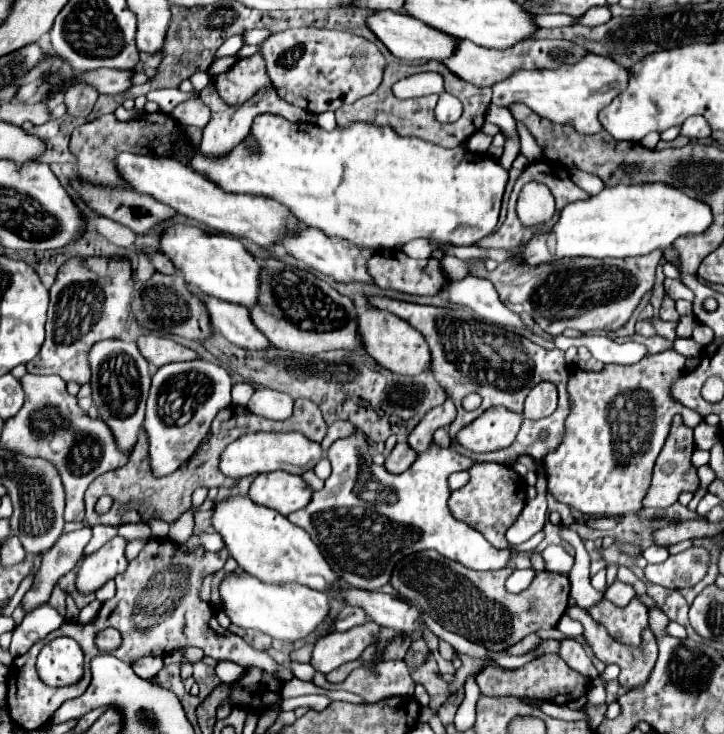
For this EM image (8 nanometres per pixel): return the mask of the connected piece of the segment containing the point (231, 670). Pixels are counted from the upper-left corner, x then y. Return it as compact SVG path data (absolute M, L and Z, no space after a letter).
M218 661L218 665L216 665L216 675L220 677L222 683L238 681L244 673L246 673L244 667L240 667L236 663L230 663L230 661Z

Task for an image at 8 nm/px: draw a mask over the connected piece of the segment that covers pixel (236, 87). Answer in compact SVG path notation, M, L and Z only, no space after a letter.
M252 55L238 59L230 71L216 77L216 89L226 103L244 103L250 99L260 87L270 85L266 75L266 63L262 55Z

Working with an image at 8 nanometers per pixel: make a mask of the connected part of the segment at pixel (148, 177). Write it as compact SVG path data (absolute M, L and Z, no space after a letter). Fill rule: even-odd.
M120 153L116 157L116 169L120 173L120 179L124 179L124 183L128 183L130 189L134 189L136 193L150 195L156 201L172 207L176 213L190 217L210 229L232 237L250 239L262 247L270 247L280 241L284 237L284 229L292 231L298 227L298 221L292 219L292 215L288 215L288 211L284 211L284 207L280 207L280 203L276 203L274 199L252 193L238 195L220 191L220 187L216 187L202 175L168 157L142 157L132 153Z

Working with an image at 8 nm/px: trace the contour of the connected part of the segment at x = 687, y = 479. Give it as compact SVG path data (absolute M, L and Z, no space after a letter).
M674 415L670 435L668 435L666 445L662 447L662 451L658 455L658 461L656 461L656 467L654 467L654 475L652 475L652 483L650 483L648 493L644 497L644 507L666 509L672 503L676 503L676 499L678 499L680 493L684 493L684 491L696 493L700 489L700 479L696 475L696 467L690 461L694 449L696 449L696 445L694 445L692 429L682 423L682 417L680 415Z

